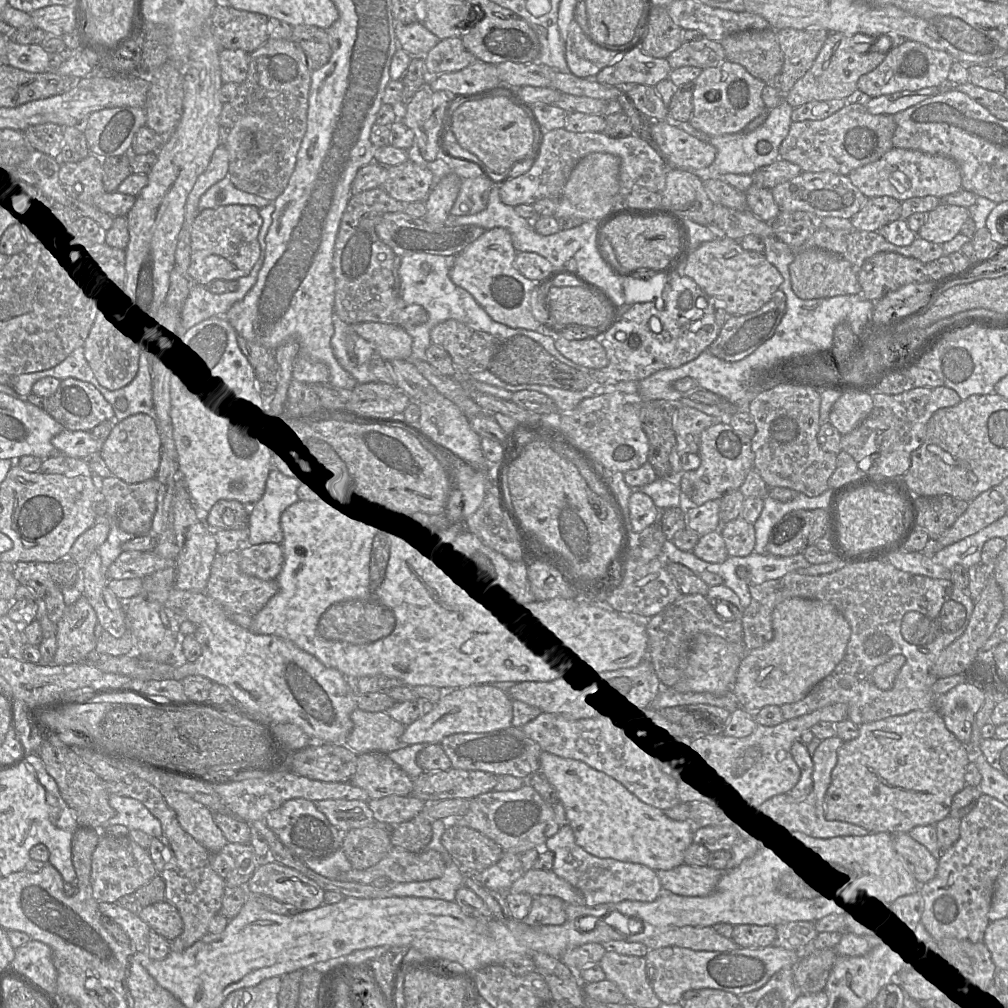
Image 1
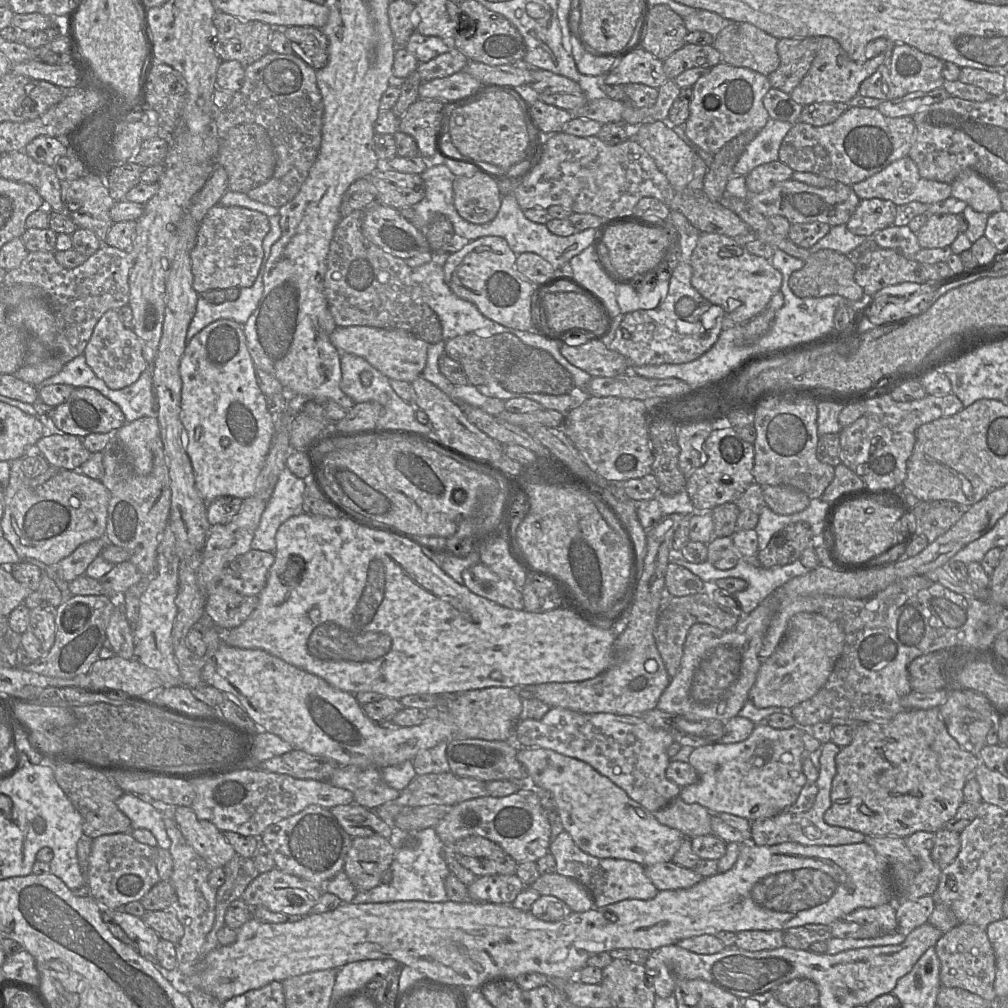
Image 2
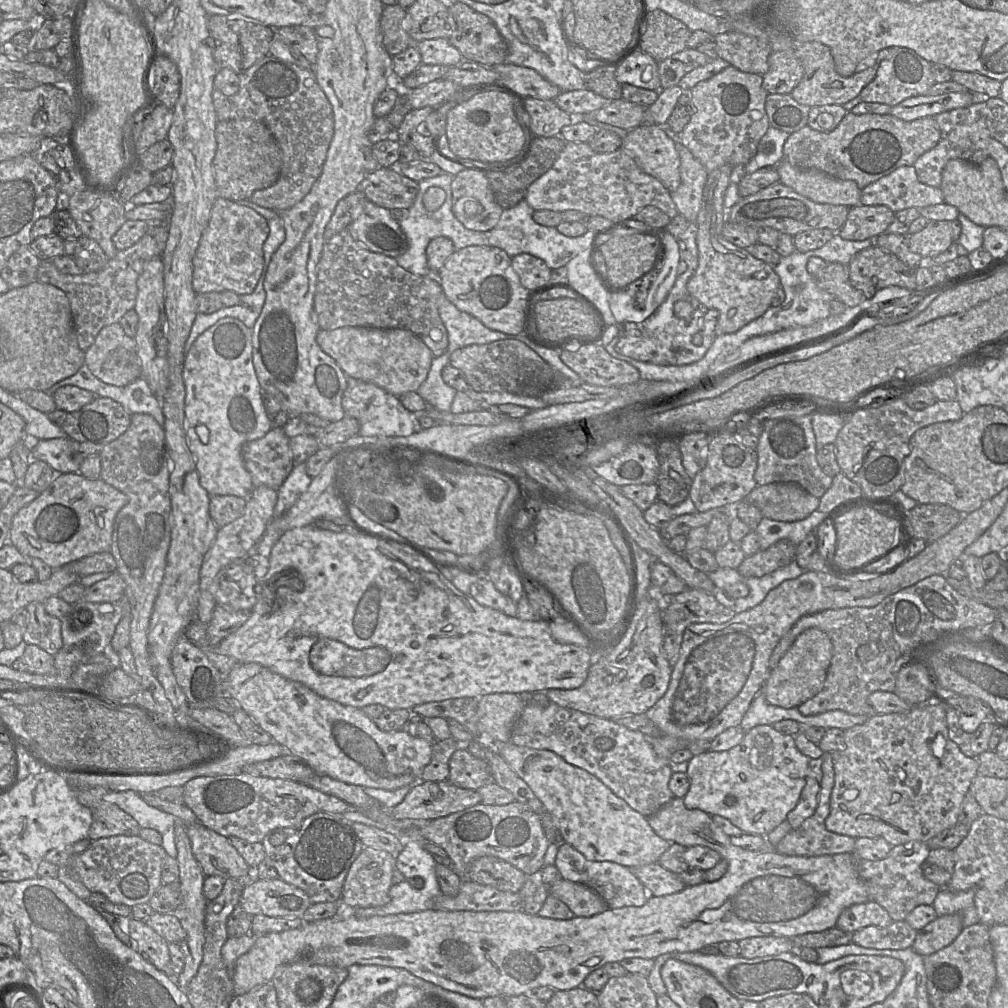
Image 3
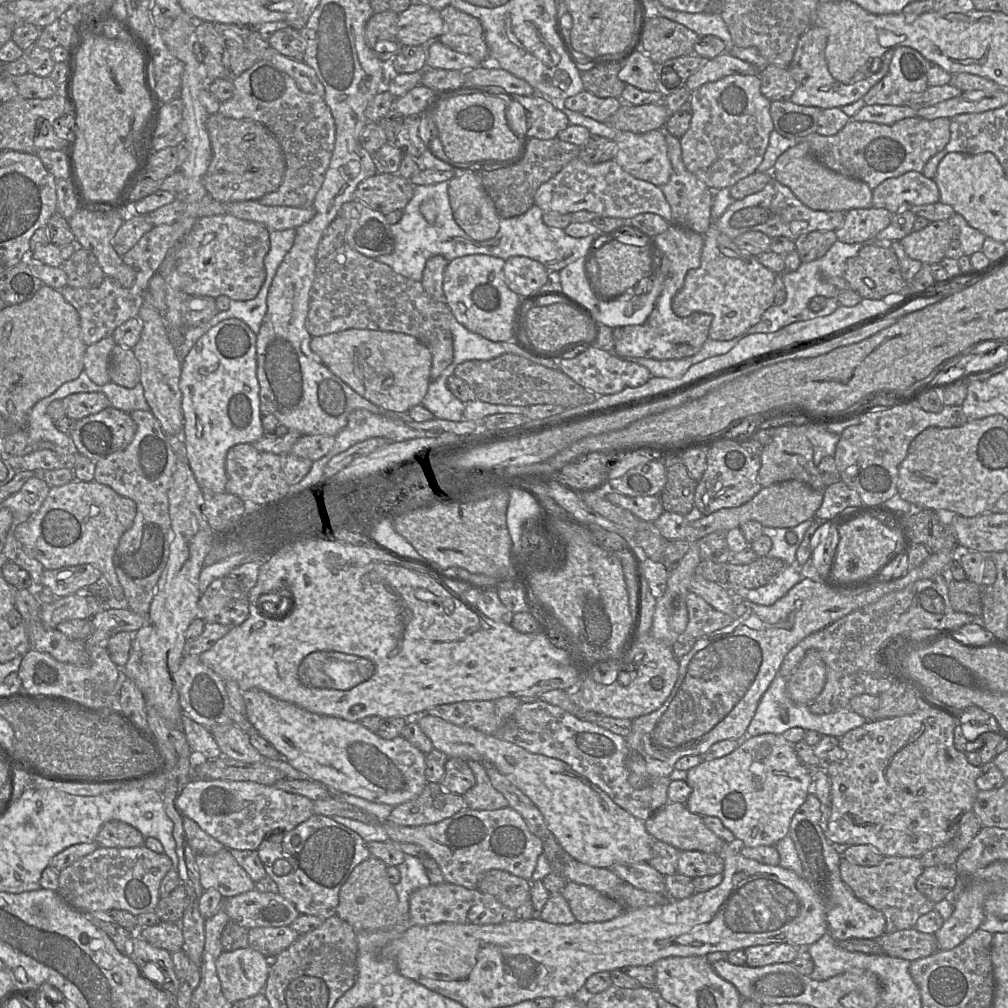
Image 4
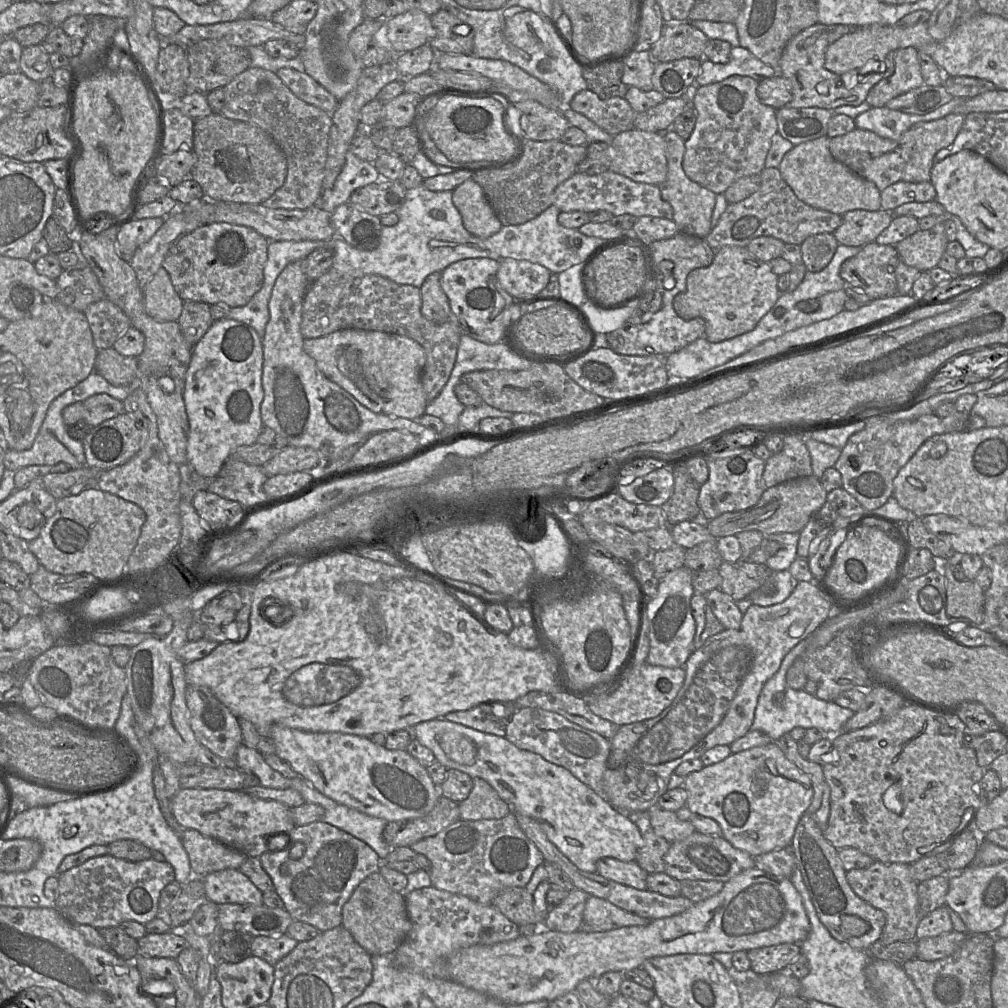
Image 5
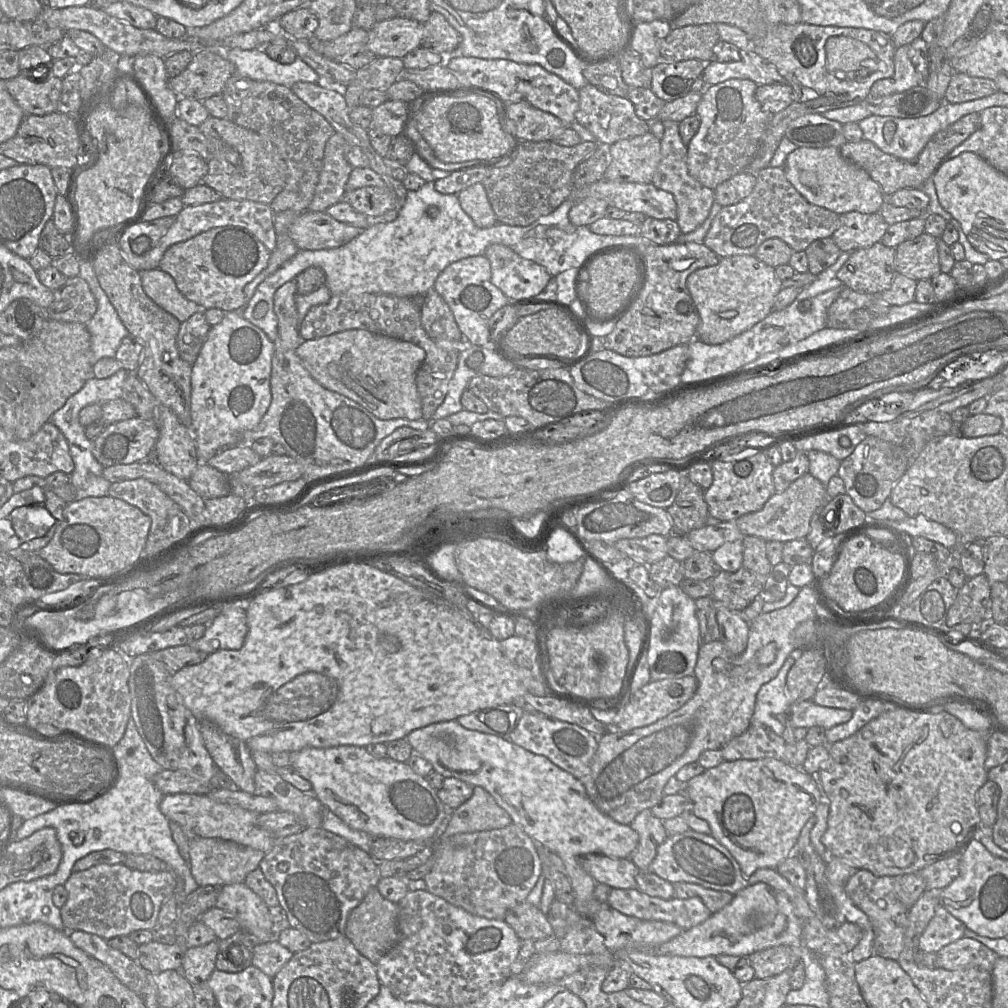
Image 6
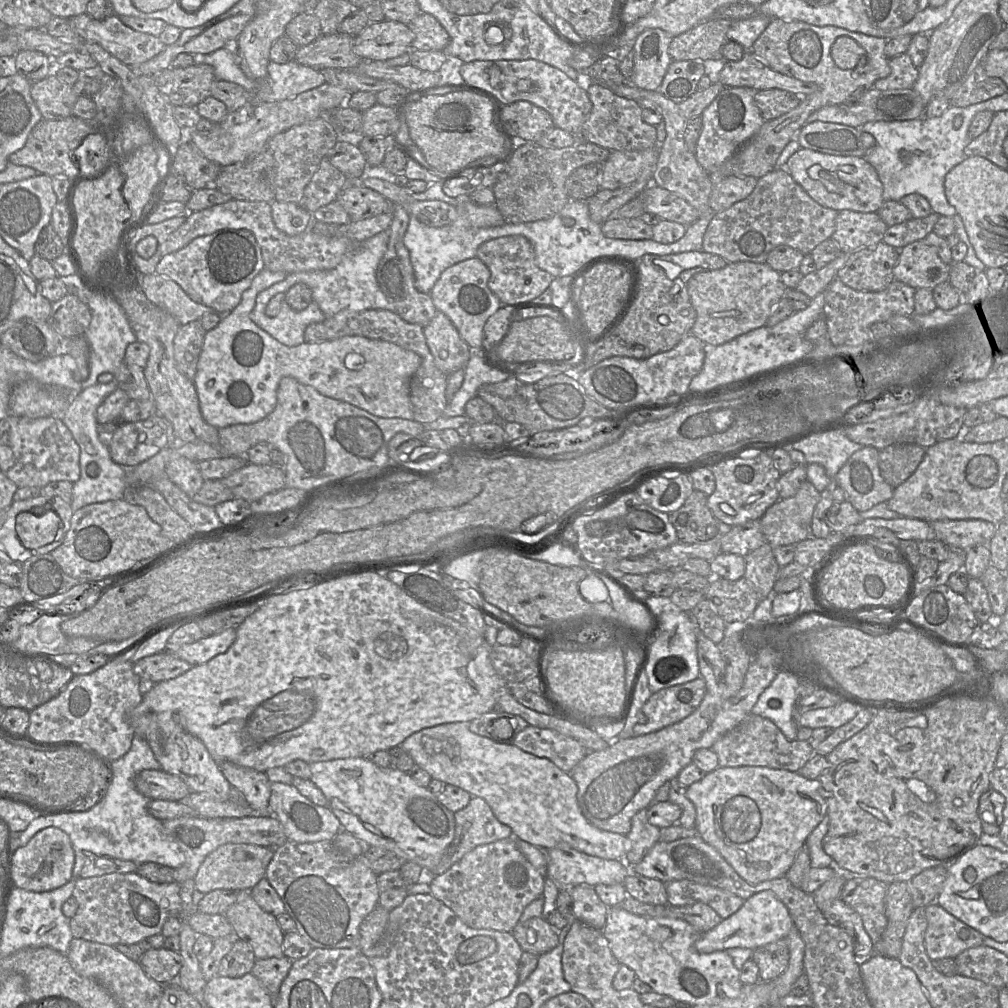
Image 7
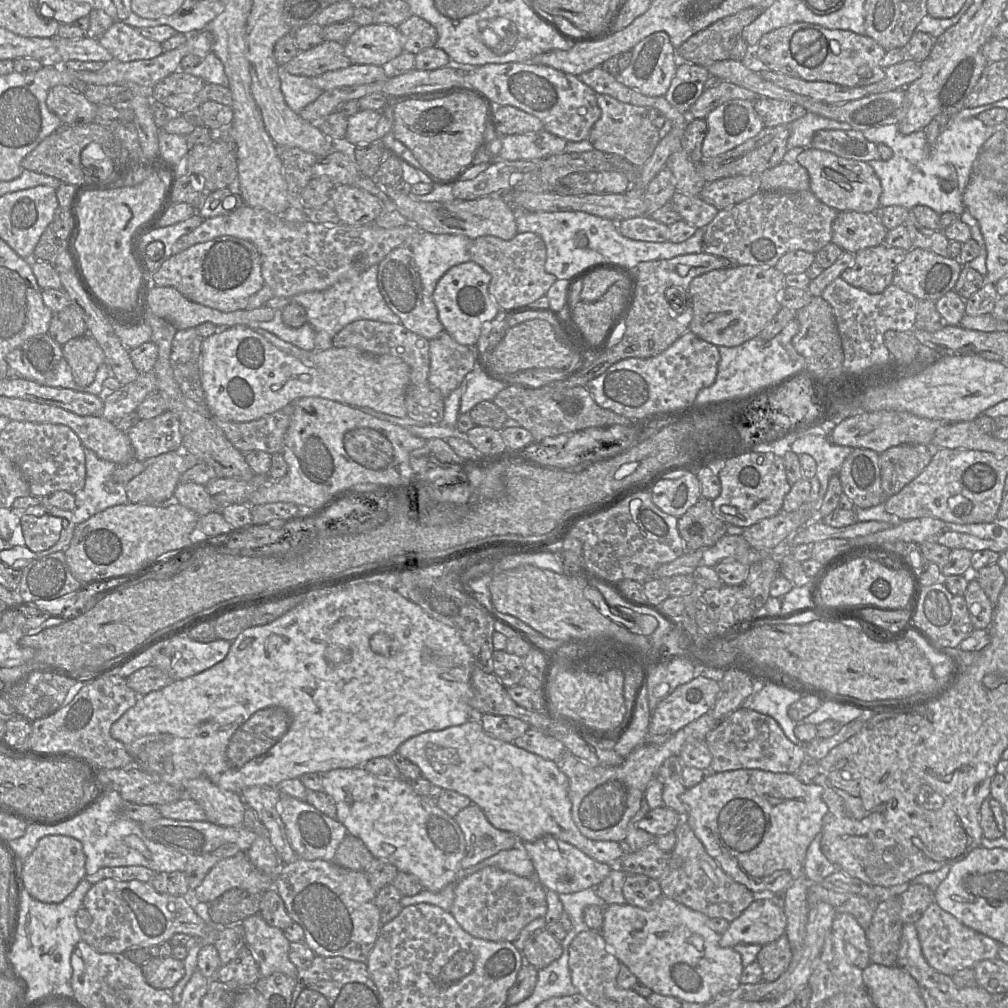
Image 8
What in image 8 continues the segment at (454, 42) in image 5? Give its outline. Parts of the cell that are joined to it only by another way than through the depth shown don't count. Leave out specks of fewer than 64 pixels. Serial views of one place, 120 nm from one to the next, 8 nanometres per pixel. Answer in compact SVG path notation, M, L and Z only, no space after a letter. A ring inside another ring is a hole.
M411 15L397 27L406 52L416 55L422 50L436 46L438 39L436 28L419 16Z

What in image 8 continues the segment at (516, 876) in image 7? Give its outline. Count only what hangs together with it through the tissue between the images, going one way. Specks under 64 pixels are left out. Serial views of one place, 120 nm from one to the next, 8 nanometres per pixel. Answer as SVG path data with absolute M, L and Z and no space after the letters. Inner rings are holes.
M487 866L457 882L450 913L463 930L476 938L513 942L527 924L545 916L545 896L546 889L535 877L522 877Z

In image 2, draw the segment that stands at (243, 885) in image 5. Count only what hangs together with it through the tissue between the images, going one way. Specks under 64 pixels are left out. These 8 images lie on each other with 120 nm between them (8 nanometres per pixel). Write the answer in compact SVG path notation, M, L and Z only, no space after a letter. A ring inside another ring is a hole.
M174 807L173 814L186 841L211 869L224 867L236 855L222 831L213 823L198 819L191 807Z

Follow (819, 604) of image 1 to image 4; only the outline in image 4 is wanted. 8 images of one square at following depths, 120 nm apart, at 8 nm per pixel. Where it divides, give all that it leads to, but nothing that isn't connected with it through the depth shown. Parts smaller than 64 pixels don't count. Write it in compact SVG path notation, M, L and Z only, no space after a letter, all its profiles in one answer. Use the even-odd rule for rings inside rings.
M810 649L787 678L786 692L797 704L809 705L826 682L826 666L818 650Z

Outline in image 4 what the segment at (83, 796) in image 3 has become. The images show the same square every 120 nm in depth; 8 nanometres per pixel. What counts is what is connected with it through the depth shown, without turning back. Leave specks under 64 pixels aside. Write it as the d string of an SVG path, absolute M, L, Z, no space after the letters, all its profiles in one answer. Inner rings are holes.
M122 821L105 823L96 836L95 843L104 848L133 848L143 846L144 836L131 825Z

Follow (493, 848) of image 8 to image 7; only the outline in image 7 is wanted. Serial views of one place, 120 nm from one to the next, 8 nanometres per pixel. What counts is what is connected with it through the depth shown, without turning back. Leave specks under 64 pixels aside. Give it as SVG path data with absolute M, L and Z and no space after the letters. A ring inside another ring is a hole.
M472 796L466 807L454 813L454 820L454 838L442 853L437 865L433 869L426 870L429 878L444 873L479 845L513 836L511 828L501 823L488 803L477 796Z

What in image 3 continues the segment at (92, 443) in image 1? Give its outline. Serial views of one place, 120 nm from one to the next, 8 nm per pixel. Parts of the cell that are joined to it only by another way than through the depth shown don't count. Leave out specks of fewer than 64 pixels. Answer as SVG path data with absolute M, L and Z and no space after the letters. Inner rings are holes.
M68 437L40 440L31 450L30 459L46 462L56 473L78 473L80 463L73 458L73 441Z

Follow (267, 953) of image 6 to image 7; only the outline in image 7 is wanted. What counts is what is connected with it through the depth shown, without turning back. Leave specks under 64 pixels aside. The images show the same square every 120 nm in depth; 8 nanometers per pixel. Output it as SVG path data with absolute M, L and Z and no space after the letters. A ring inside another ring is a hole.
M286 956L257 959L252 968L252 974L260 981L273 1003L278 997L281 984L287 976L292 962Z

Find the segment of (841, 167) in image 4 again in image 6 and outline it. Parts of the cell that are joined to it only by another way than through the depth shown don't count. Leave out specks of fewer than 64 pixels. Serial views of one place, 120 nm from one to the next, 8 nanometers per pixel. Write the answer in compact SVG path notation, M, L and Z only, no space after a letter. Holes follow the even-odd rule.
M971 113L961 117L946 129L935 134L913 161L901 160L884 153L866 139L862 139L859 142L846 142L839 150L844 158L864 169L880 185L886 201L887 195L891 195L902 188L920 188L934 174L942 160L947 158L956 146L979 129L980 125L979 113Z

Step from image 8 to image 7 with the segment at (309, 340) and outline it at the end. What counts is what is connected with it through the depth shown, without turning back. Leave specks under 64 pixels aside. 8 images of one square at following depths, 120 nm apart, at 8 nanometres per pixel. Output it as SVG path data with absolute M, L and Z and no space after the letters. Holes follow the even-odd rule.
M309 271L288 274L284 280L261 291L257 295L255 306L250 313L251 320L275 340L286 346L297 346L305 342L304 332L307 326L322 322L326 318L313 300L304 310L295 311L284 299L280 311L275 317L268 317L265 314L265 308L273 296L278 293L286 293L290 287L299 283L299 277L302 277L300 274L315 273L315 271Z

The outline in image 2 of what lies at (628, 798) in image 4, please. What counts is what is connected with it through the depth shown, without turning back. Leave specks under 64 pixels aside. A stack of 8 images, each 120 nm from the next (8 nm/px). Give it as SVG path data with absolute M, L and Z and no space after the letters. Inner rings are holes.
M551 707L540 720L520 720L513 741L518 747L551 749L588 763L652 813L680 794L681 788L665 775L670 762L667 749L675 741L667 731L648 725L641 715L585 714Z

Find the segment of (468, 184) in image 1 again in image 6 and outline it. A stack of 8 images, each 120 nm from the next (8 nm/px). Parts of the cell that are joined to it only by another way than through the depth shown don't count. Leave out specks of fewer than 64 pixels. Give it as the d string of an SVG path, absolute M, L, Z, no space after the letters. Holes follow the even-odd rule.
M475 183L457 194L464 212L479 228L489 228L498 223L482 183Z

